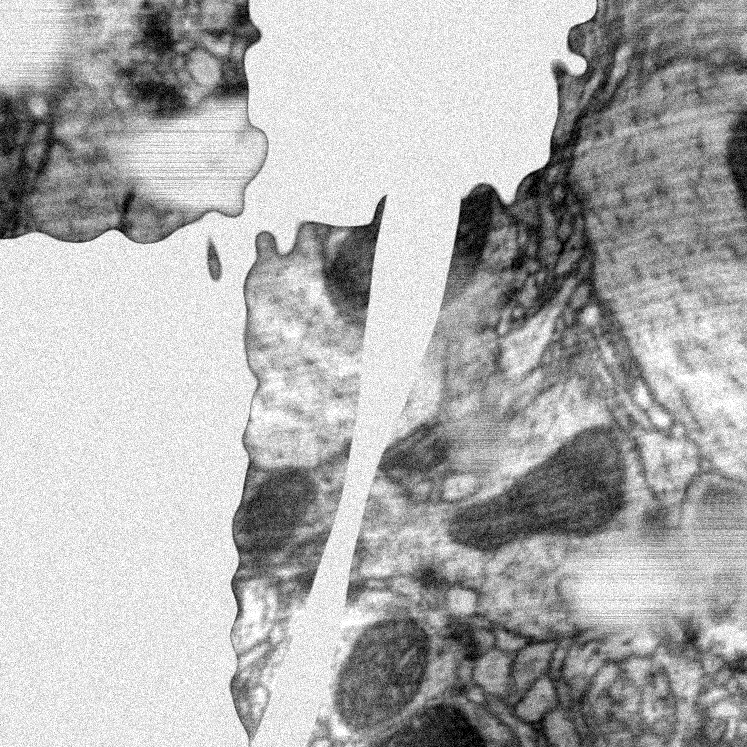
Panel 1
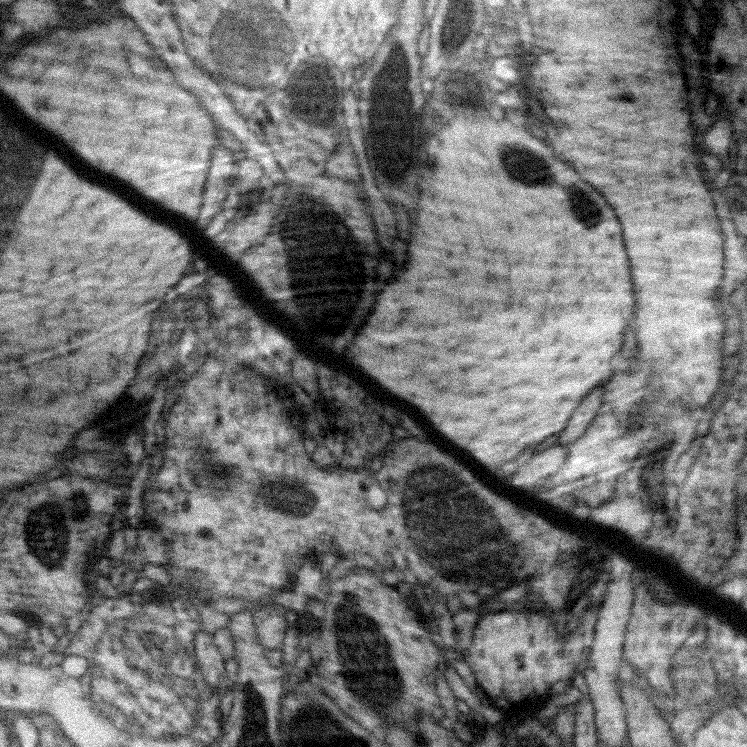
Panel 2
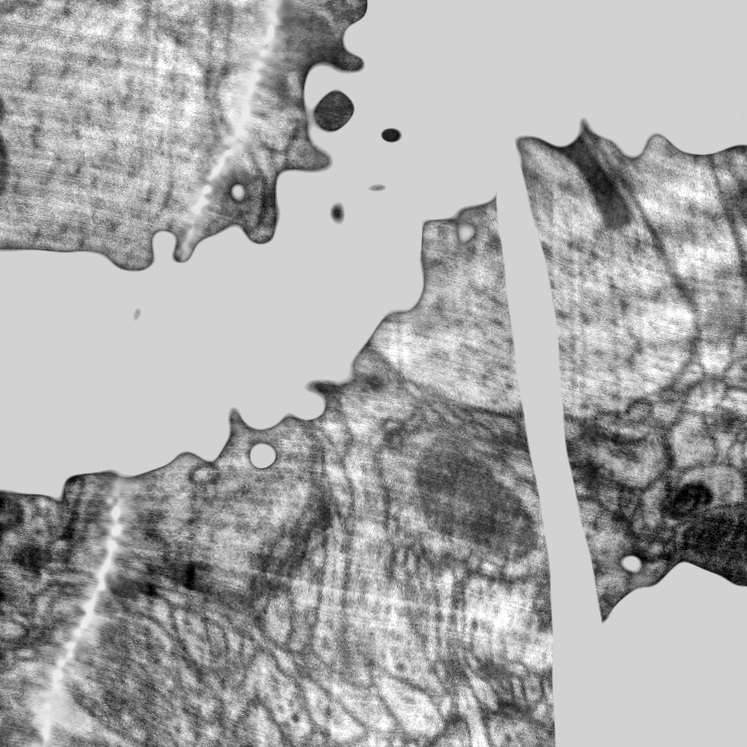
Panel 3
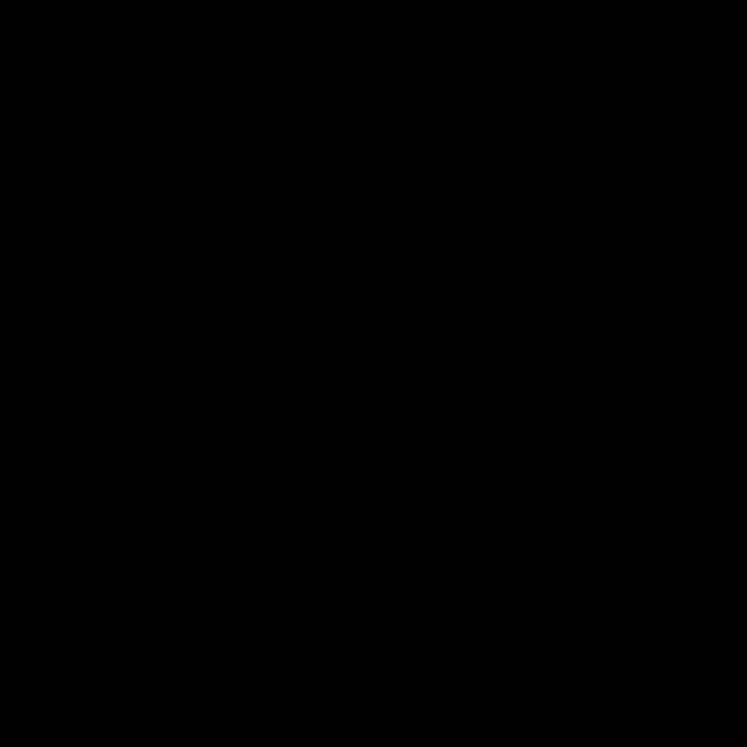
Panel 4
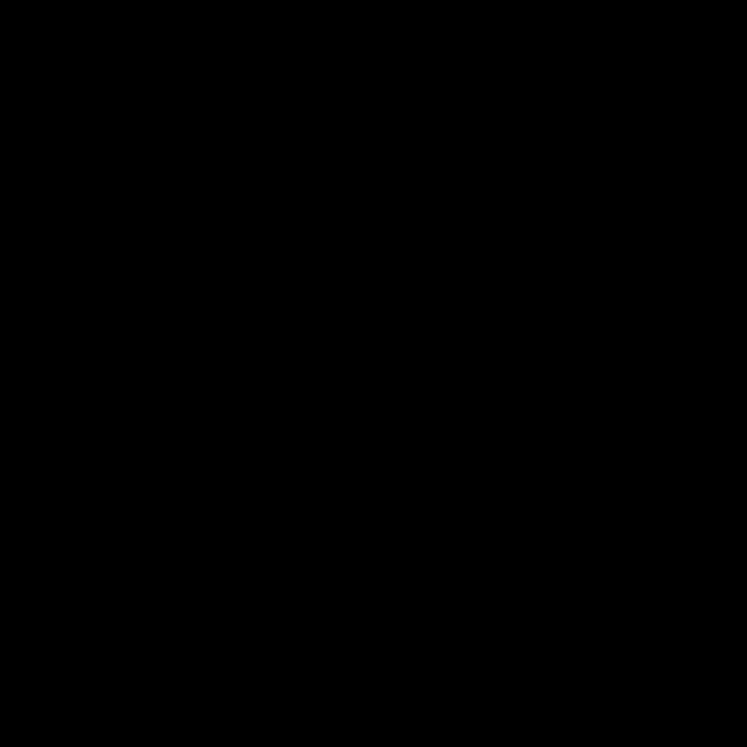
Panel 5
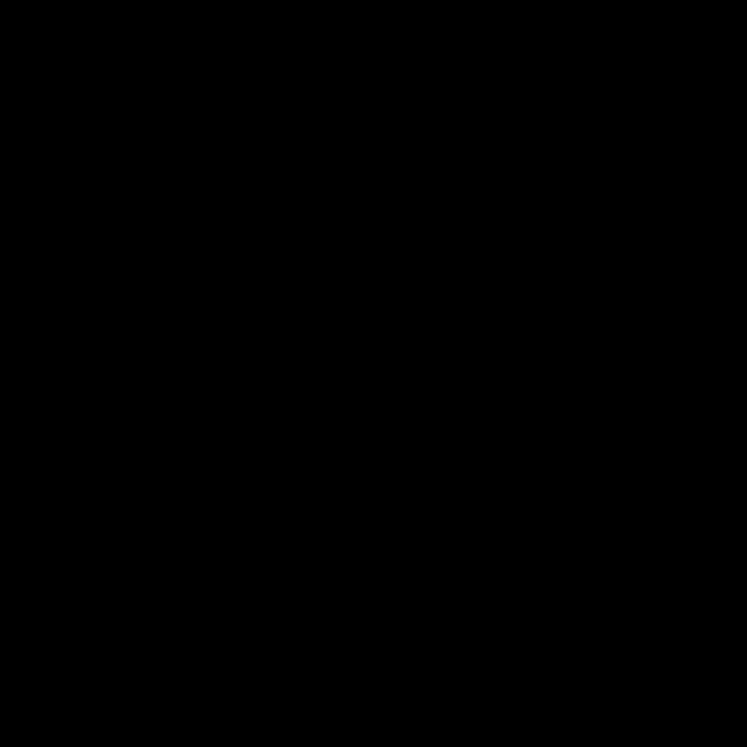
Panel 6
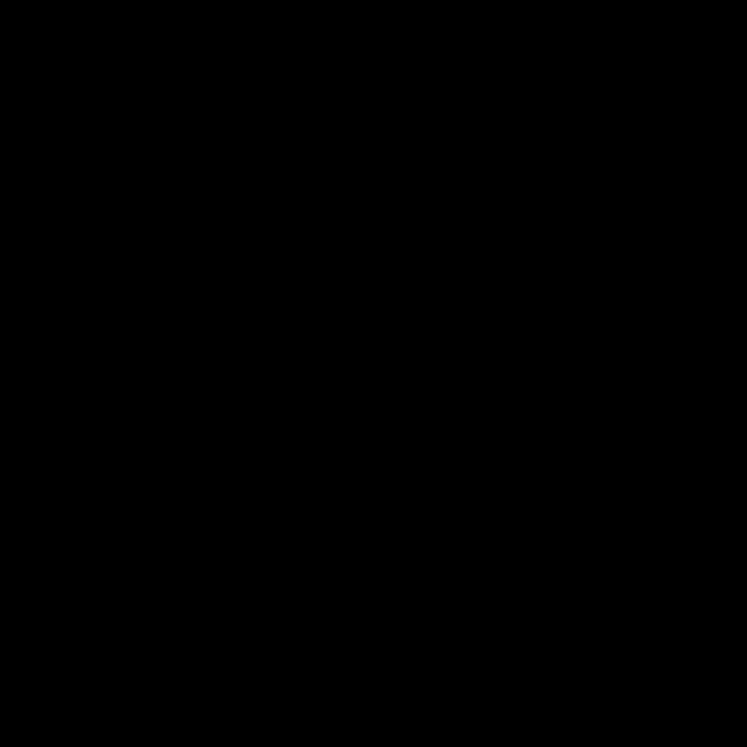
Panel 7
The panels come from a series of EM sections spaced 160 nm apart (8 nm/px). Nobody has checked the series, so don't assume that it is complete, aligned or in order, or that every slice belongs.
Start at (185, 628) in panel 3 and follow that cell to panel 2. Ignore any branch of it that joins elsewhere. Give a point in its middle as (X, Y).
(208, 657)

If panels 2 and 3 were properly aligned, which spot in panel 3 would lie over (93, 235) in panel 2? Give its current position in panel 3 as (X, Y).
(71, 244)

